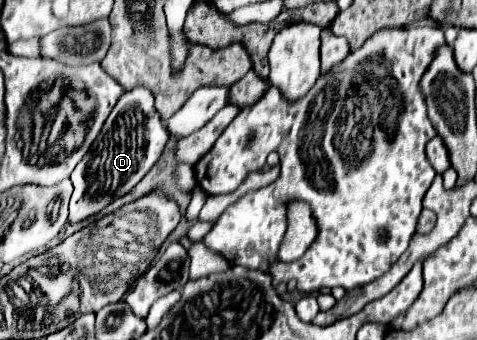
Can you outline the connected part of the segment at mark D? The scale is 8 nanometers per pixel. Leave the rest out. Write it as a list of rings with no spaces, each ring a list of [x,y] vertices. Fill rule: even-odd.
[[[142,85],[124,91],[90,151],[72,171],[70,179],[74,183],[74,193],[70,199],[70,223],[78,223],[102,211],[114,199],[128,193],[158,161],[168,139],[170,133],[166,131],[166,125],[154,109],[152,93]]]

